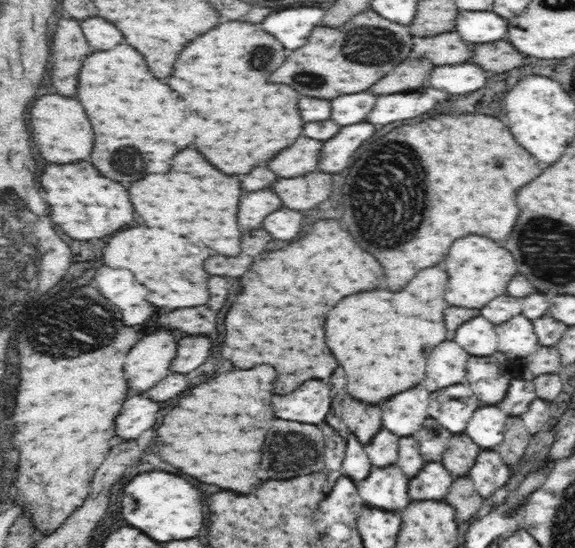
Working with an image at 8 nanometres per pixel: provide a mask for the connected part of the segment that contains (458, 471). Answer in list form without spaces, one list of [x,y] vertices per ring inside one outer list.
[[[465,433],[452,435],[442,455],[441,463],[454,478],[462,477],[468,474],[480,451],[480,446]]]

